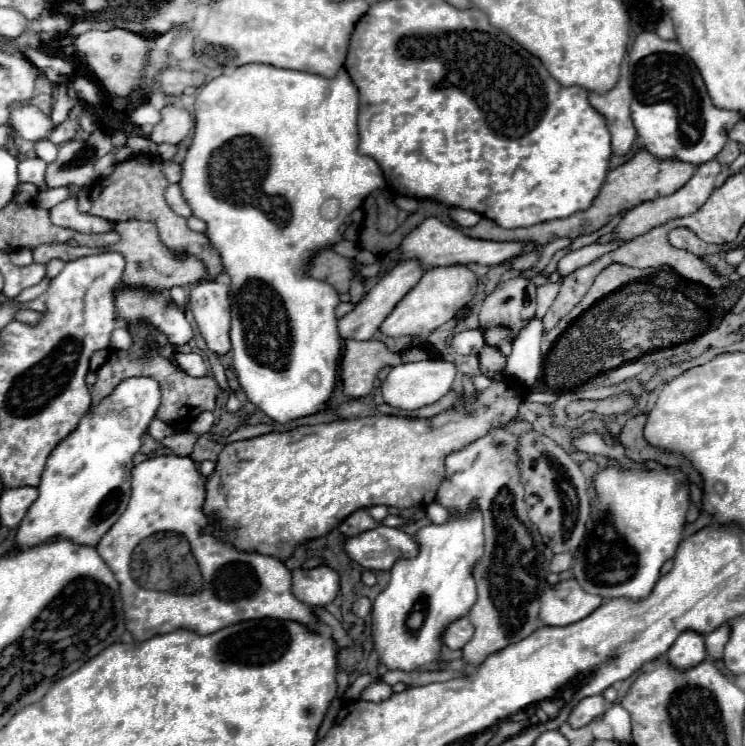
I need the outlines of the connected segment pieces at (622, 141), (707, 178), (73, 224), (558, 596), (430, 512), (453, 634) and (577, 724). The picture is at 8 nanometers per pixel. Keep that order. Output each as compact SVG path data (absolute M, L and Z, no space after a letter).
M623 62L621 78L615 84L615 88L611 88L605 94L589 92L591 106L607 118L607 126L611 132L611 144L613 144L615 154L625 154L635 140L635 126L631 122L631 112L629 112L631 82L627 76L629 76L627 62Z
M709 160L707 164L701 164L697 168L697 172L691 176L691 180L685 186L681 186L677 192L673 192L669 196L661 196L661 198L651 200L651 202L641 202L639 206L631 208L625 214L625 218L619 222L619 226L615 226L617 238L633 240L633 238L649 232L651 228L655 228L655 226L659 226L667 220L673 220L673 218L679 218L679 216L689 216L691 212L697 212L705 204L705 200L711 196L711 192L715 190L715 180L717 180L719 172L721 172L721 164L717 160Z
M69 186L71 196L63 202L59 202L57 206L54 206L50 212L50 218L57 226L63 226L63 228L71 228L71 230L79 230L79 232L109 232L115 228L113 222L109 220L103 220L99 216L91 216L91 214L85 214L79 210L77 206L77 194L79 194L79 188L77 186Z
M571 578L543 592L539 616L545 624L573 624L575 620L589 616L595 608L599 608L599 604L603 604L601 596L585 592L579 582Z
M431 502L425 510L427 510L427 518L435 524L443 524L443 520L447 520L447 516L449 516L449 510L437 502Z
M463 616L459 620L453 620L451 624L447 624L447 628L443 630L443 640L451 650L459 650L463 648L463 644L473 636L473 628L471 622Z
M601 694L583 698L583 700L571 710L567 722L569 722L573 728L581 728L581 726L589 724L591 720L599 718L599 716L605 712L605 708L607 708L607 702L605 702L605 698L603 698Z

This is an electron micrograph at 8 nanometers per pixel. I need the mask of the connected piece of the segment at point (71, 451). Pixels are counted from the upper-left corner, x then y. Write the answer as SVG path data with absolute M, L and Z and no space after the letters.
M141 376L141 378L127 378L127 380L123 380L105 400L101 400L101 402L95 404L95 406L91 406L89 412L79 420L77 428L75 428L67 438L63 438L63 440L53 448L53 452L49 454L47 464L45 464L45 472L43 472L43 476L41 476L41 484L39 484L39 488L37 488L37 490L39 490L39 498L31 504L27 516L23 518L23 522L21 522L19 530L17 530L15 548L13 548L11 552L15 552L17 548L31 548L31 546L35 546L35 544L45 544L47 540L55 540L55 536L67 536L67 538L71 538L71 540L79 540L79 544L91 544L91 546L95 546L95 544L101 540L101 536L113 526L113 522L115 522L115 520L123 514L123 510L127 508L129 494L131 494L129 472L131 472L131 468L133 468L133 456L139 452L139 448L141 448L141 438L147 434L147 428L149 428L151 420L155 418L155 412L157 412L159 404L161 404L161 390L159 390L159 384L157 384L153 378L143 378L143 376Z

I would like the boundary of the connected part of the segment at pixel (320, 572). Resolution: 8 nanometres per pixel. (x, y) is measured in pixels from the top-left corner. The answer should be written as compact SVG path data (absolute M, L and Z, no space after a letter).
M329 566L313 570L293 570L293 594L311 606L327 606L335 600L341 586L341 576Z

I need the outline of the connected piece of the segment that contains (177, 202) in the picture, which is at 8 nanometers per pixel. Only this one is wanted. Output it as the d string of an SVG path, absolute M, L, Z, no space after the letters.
M171 184L171 186L167 188L165 198L167 198L167 204L169 204L179 216L189 218L189 216L193 214L191 208L189 208L189 204L187 204L185 198L183 198L183 192L181 192L181 186L179 186L179 184Z

